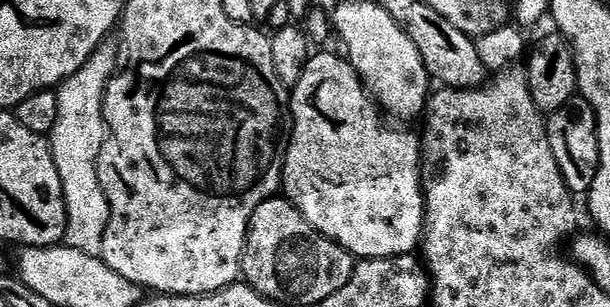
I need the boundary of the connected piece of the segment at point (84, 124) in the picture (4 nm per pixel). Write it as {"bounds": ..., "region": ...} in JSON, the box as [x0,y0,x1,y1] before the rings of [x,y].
{"bounds":[50,42,122,256],"region":[[[112,42],[99,44],[85,64],[59,85],[58,122],[50,133],[50,143],[58,174],[62,178],[62,190],[66,202],[68,225],[64,231],[67,247],[82,250],[91,256],[99,256],[102,238],[110,218],[108,199],[98,182],[98,158],[104,149],[106,125],[104,122],[104,92],[118,71],[116,59],[122,52]]]}

